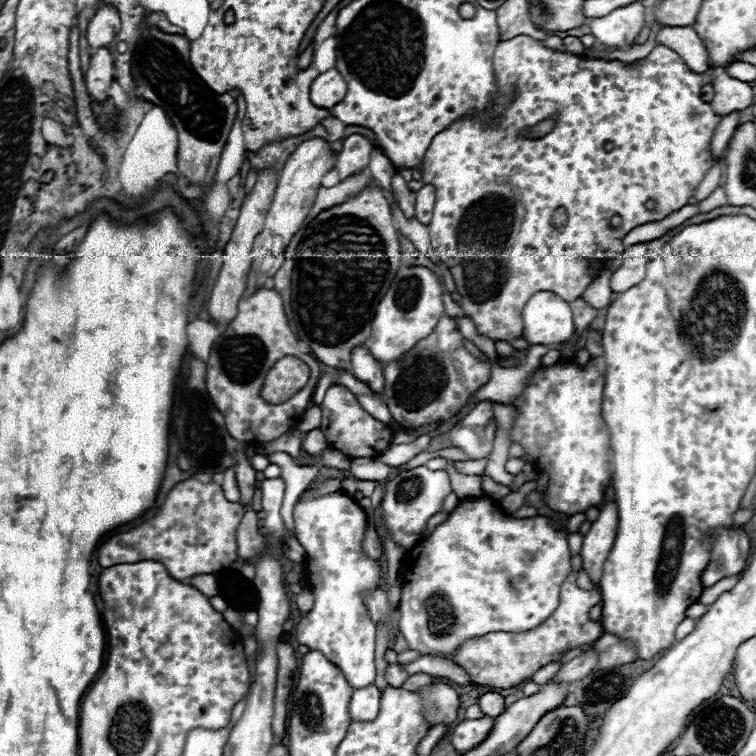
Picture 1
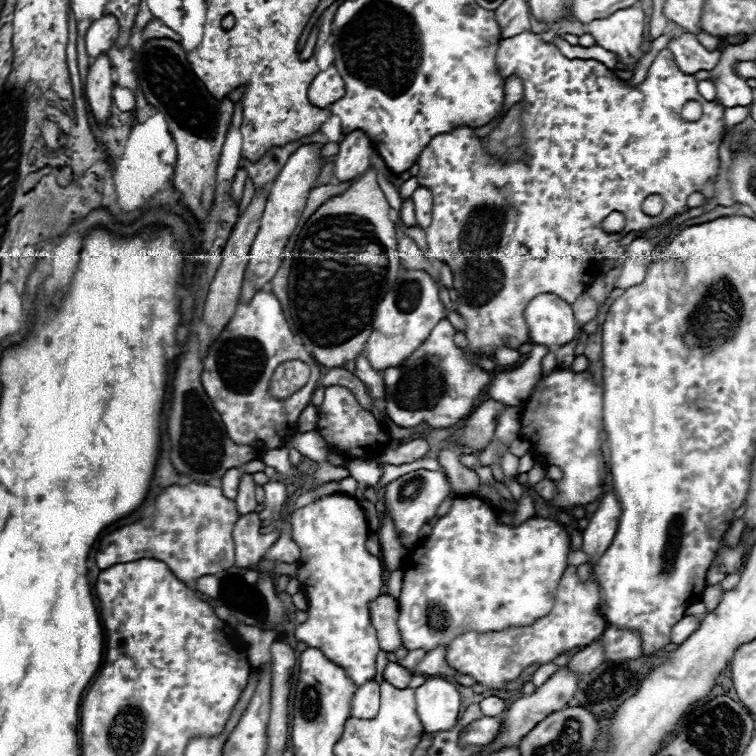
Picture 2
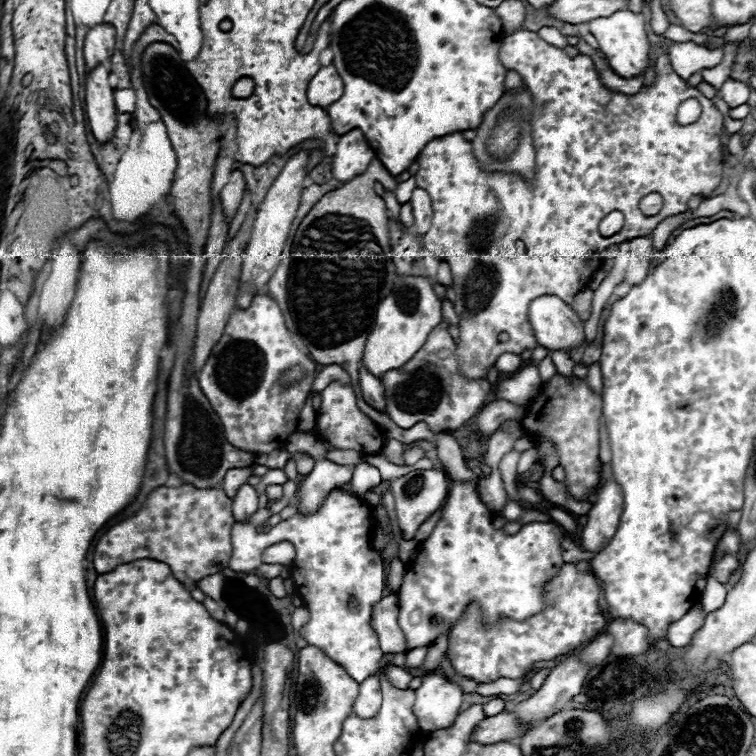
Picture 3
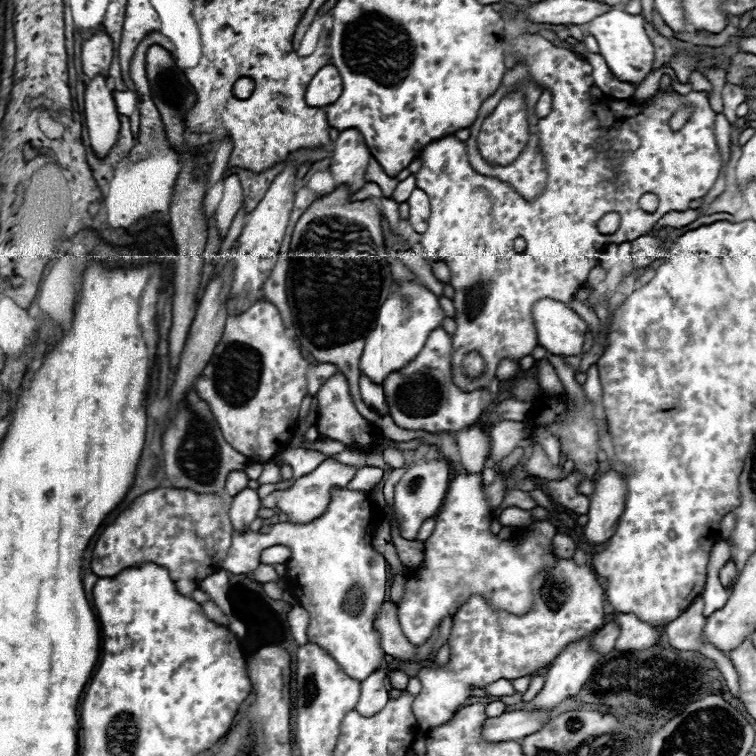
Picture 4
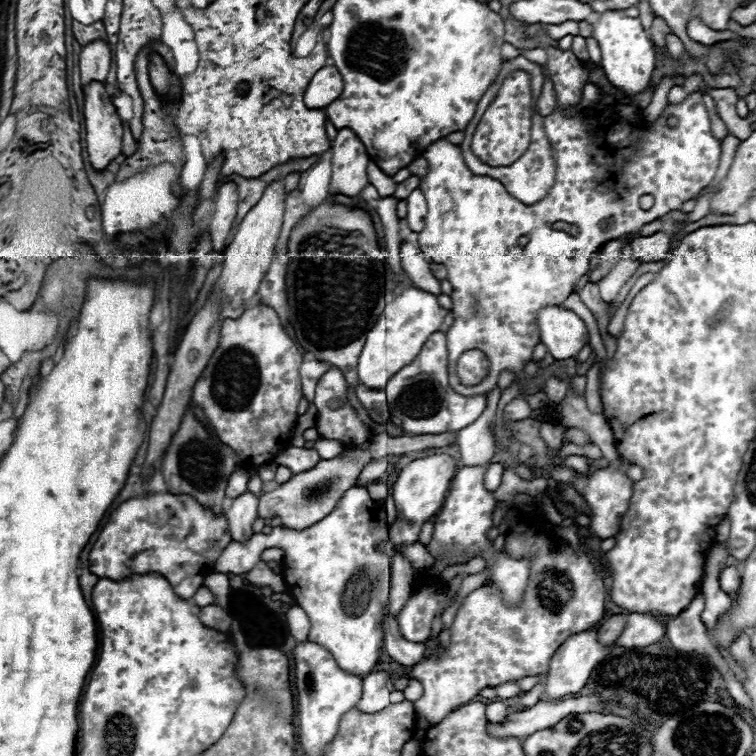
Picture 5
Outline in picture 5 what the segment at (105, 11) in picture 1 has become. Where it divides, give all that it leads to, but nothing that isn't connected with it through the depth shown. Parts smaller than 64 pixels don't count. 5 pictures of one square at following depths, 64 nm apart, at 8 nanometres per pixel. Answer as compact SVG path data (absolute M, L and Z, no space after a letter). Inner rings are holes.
M92 40L80 52L80 76L82 84L90 84L92 80L106 80L106 74L112 64L112 52L108 42Z

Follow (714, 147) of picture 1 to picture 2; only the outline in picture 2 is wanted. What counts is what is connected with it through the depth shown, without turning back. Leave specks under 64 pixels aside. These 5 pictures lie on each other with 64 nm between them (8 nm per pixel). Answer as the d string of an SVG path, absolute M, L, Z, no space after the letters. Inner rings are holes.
M740 106L726 108L724 110L724 134L728 128L734 128L734 124L740 124L746 116L748 116L748 110L742 110Z

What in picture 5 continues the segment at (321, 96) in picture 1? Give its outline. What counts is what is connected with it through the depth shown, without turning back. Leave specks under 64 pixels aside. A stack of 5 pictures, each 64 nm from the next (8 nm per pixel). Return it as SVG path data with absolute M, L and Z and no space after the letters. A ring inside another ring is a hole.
M324 66L310 80L304 92L304 104L308 108L322 110L342 94L342 88L344 88L344 82L342 82L340 72L334 66Z

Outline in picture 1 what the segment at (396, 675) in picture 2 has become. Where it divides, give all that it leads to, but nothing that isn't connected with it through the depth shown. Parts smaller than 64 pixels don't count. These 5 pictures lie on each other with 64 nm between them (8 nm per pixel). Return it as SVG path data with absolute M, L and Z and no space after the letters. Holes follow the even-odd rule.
M390 664L390 666L386 668L386 680L388 680L390 686L400 688L406 678L408 678L408 674L404 672L404 668L402 668L400 664Z

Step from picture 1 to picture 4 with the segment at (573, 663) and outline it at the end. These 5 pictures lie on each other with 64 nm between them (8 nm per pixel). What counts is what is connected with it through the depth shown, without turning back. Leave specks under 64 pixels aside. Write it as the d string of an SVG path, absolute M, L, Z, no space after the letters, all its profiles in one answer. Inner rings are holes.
M608 622L604 624L594 636L592 636L592 650L600 652L600 656L606 656L608 652L614 650L614 642L618 638L618 626L616 622Z

